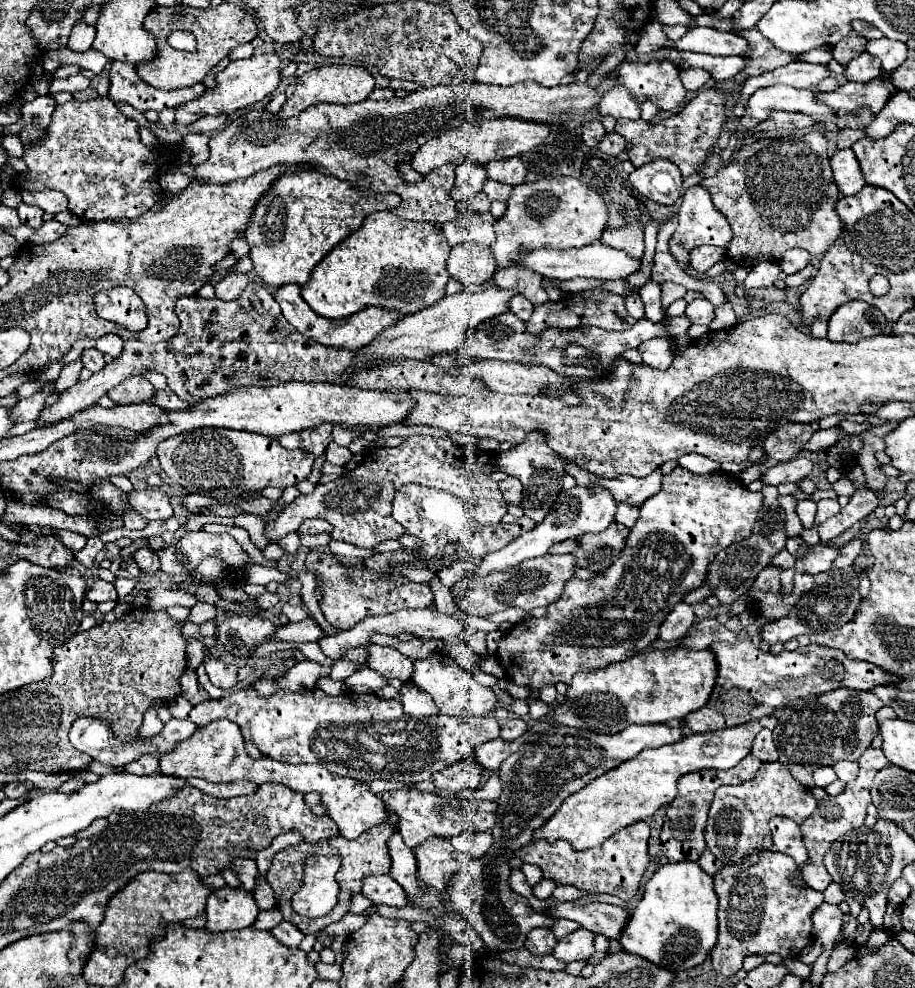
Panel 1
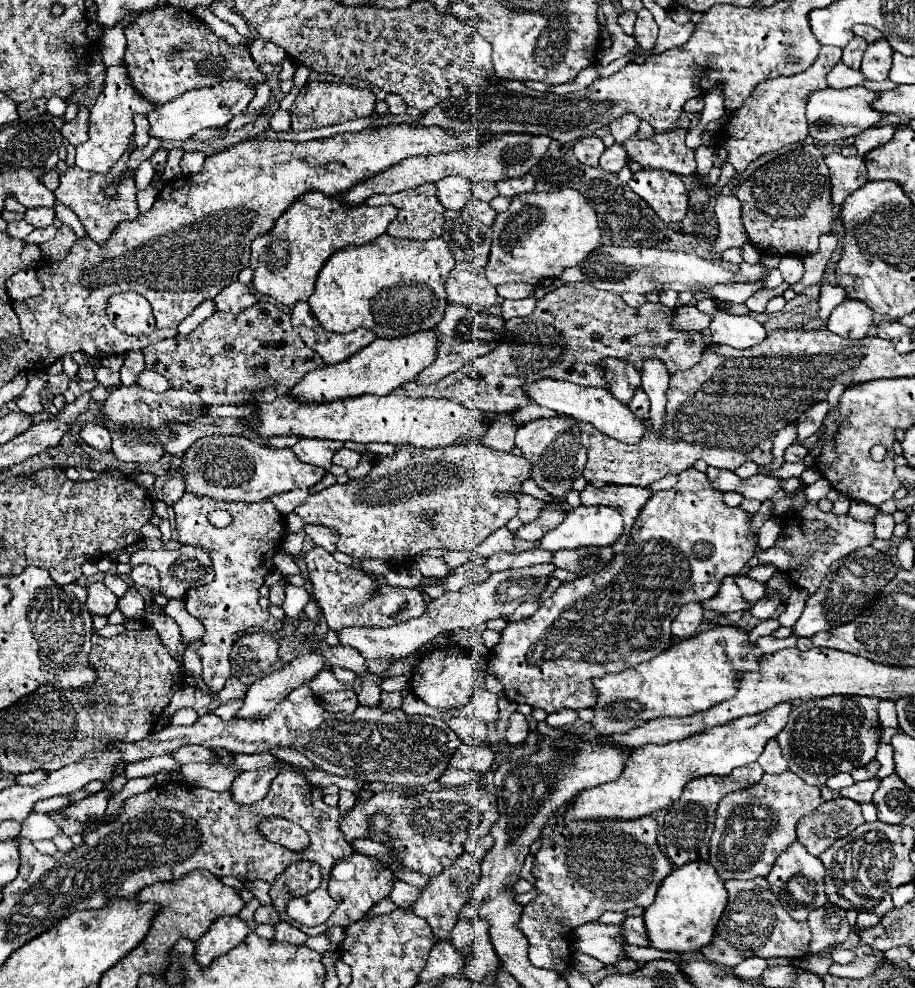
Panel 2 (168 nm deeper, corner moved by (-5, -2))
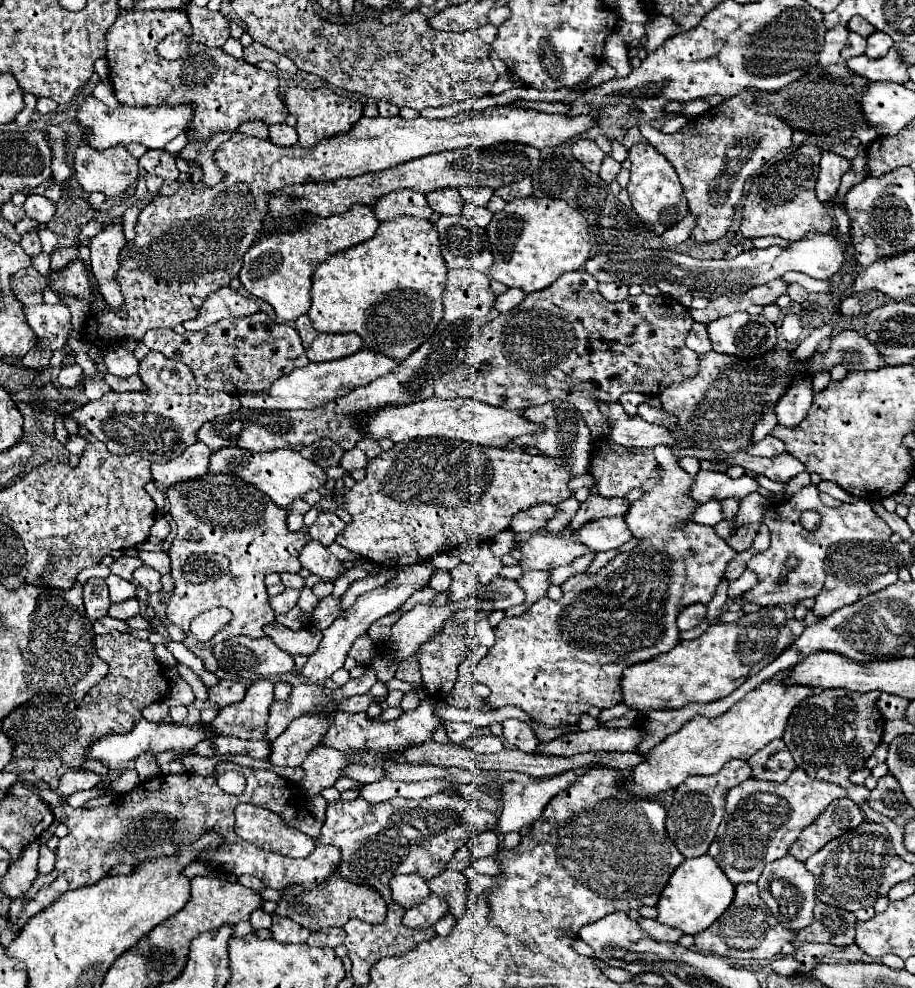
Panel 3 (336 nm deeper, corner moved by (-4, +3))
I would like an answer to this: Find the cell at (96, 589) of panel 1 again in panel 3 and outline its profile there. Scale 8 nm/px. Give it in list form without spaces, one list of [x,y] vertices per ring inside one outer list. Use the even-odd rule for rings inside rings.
[[[91,578],[85,586],[83,586],[83,602],[85,602],[85,610],[87,610],[87,618],[93,622],[101,616],[107,616],[109,612],[109,592],[105,590],[105,580],[99,578]]]

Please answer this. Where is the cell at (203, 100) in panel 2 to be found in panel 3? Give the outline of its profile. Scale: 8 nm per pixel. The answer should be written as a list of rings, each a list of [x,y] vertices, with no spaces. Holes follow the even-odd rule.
[[[87,96],[87,100],[81,104],[77,120],[83,128],[89,128],[91,138],[89,144],[93,148],[105,150],[115,144],[131,144],[139,142],[147,148],[165,148],[169,140],[179,136],[187,130],[189,118],[193,118],[193,104],[177,104],[177,106],[123,106],[117,110],[107,108],[103,102],[99,102],[93,96]]]

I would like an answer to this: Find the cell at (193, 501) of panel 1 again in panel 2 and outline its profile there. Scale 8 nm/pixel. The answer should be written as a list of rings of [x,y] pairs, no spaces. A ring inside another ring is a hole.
[[[186,493],[178,503],[172,505],[174,509],[174,515],[176,515],[176,541],[182,543],[182,545],[192,545],[192,547],[202,547],[204,551],[208,551],[212,563],[214,563],[214,571],[216,571],[216,577],[214,581],[206,585],[198,585],[191,587],[186,591],[186,597],[182,599],[184,601],[184,607],[186,611],[196,617],[206,633],[202,637],[202,645],[198,649],[198,655],[202,659],[202,679],[204,683],[212,689],[212,691],[220,691],[226,683],[226,679],[230,677],[230,661],[228,661],[228,653],[232,649],[232,645],[246,633],[254,631],[254,629],[262,629],[264,633],[276,633],[282,629],[284,621],[282,619],[276,619],[272,617],[268,611],[264,611],[260,605],[258,605],[258,599],[260,599],[260,593],[258,589],[262,587],[264,579],[268,573],[272,573],[274,569],[274,563],[272,563],[272,557],[282,551],[282,543],[284,543],[284,537],[286,537],[286,523],[284,523],[284,517],[276,511],[274,503],[272,501],[266,501],[266,503],[224,503],[224,501],[218,501],[218,499],[212,499],[212,497],[198,497],[194,493]],[[216,509],[224,509],[232,515],[232,523],[226,525],[226,527],[216,527],[208,521],[208,515]]]

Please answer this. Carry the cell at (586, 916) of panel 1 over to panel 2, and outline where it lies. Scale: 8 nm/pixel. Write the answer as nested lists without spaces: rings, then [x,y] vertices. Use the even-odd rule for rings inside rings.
[[[628,917],[622,923],[624,929],[624,937],[628,945],[638,945],[638,947],[650,947],[650,939],[646,933],[646,925],[642,917]]]

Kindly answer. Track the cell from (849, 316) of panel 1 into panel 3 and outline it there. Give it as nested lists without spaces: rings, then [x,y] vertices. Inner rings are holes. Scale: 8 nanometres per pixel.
[[[847,296],[843,302],[841,302],[841,306],[839,306],[839,312],[843,314],[843,316],[847,316],[847,318],[857,318],[859,314],[861,314],[861,300],[857,298],[857,296]]]

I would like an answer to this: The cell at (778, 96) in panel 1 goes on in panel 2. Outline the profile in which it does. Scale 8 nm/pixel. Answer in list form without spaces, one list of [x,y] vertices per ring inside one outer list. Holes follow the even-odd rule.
[[[846,87],[846,89],[824,89],[814,95],[810,95],[806,105],[806,118],[808,121],[809,135],[816,141],[832,143],[832,141],[844,141],[848,137],[856,137],[862,131],[876,127],[880,119],[884,117],[880,111],[872,107],[872,103],[878,99],[876,91],[864,89],[864,87]]]

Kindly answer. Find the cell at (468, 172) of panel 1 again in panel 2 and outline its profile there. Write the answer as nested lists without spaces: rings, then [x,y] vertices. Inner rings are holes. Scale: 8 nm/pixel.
[[[450,177],[450,179],[442,179],[442,183],[435,183],[434,185],[438,191],[438,201],[446,209],[460,211],[468,201],[472,201],[472,191],[470,191],[472,183],[468,179]]]

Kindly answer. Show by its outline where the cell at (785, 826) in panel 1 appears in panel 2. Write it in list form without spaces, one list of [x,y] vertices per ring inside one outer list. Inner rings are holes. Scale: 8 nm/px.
[[[796,841],[790,845],[790,851],[778,857],[778,863],[774,863],[766,881],[770,883],[770,889],[776,893],[780,905],[790,913],[790,917],[794,921],[806,921],[810,911],[822,907],[828,901],[824,895],[824,887],[822,887],[824,873],[826,869],[822,869],[822,863],[818,863],[818,857],[804,851],[804,847]]]

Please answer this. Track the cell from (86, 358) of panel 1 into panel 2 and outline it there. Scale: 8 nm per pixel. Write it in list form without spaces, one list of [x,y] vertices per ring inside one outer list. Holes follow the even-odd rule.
[[[98,367],[98,369],[96,369],[96,381],[98,381],[102,387],[106,387],[106,389],[116,389],[116,387],[122,385],[120,375],[114,373],[114,371],[110,371],[108,367]]]

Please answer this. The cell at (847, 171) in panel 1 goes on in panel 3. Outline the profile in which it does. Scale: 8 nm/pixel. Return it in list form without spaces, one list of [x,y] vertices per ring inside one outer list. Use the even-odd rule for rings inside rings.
[[[823,152],[819,168],[821,168],[821,172],[817,178],[817,198],[821,202],[831,202],[839,188],[841,176],[851,172],[851,160],[843,158],[835,152]]]

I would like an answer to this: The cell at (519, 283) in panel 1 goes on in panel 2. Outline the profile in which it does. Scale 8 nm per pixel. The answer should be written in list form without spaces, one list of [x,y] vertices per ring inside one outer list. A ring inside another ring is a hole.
[[[504,283],[504,285],[498,285],[496,289],[502,299],[524,299],[534,293],[534,287],[526,283]]]

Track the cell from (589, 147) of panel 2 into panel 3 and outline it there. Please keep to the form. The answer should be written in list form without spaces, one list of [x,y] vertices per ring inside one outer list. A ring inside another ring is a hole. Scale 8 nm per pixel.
[[[581,138],[573,144],[573,156],[591,172],[599,172],[599,166],[603,162],[603,150],[589,138]]]

